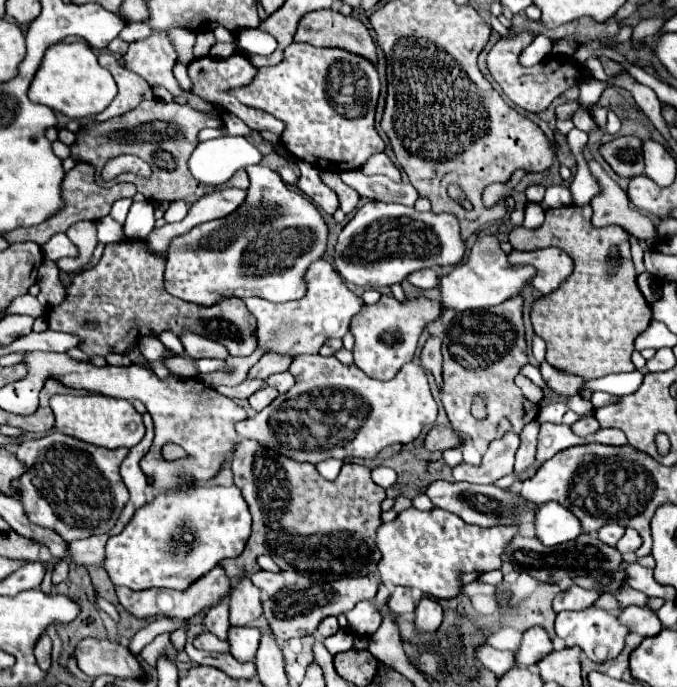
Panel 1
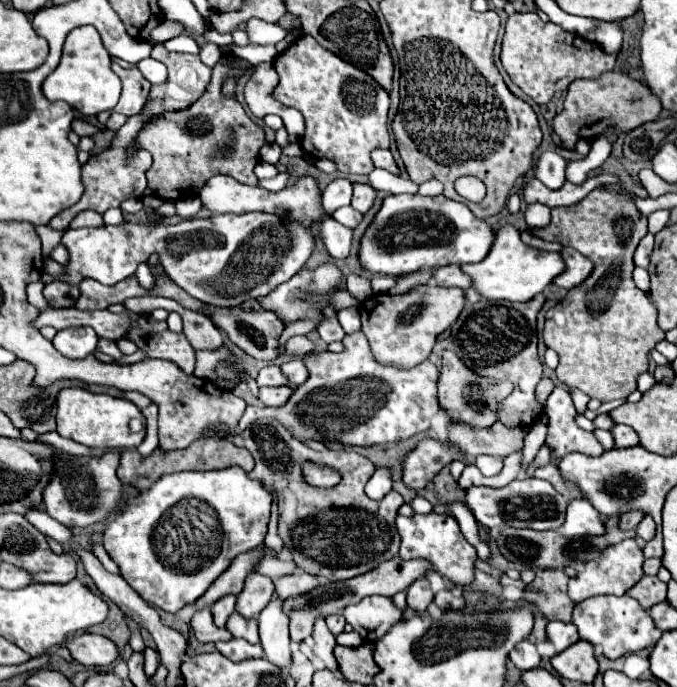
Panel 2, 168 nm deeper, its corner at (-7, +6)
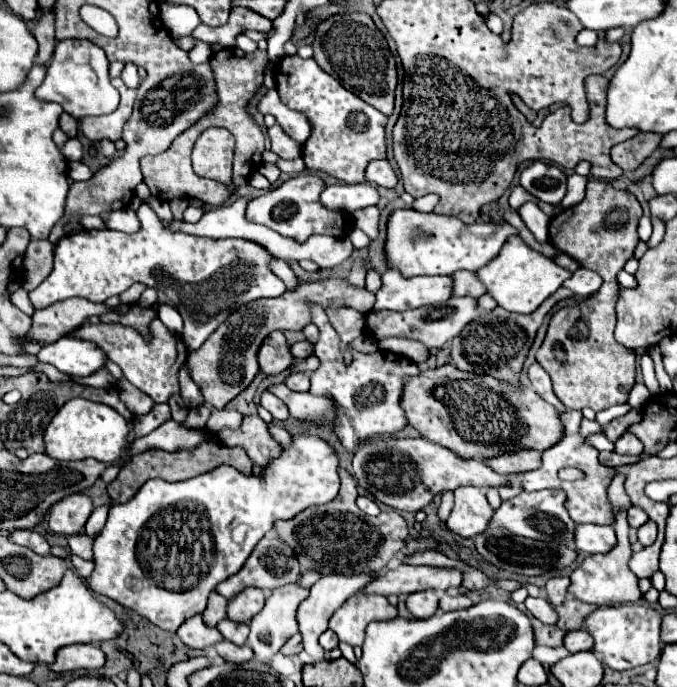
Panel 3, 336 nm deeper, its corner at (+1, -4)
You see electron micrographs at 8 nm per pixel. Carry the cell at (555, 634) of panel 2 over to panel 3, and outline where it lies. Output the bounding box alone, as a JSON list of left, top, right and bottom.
[565,629,593,653]

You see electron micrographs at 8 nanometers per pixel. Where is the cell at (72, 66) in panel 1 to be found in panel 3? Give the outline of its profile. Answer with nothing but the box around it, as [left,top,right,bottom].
[35,39,119,119]

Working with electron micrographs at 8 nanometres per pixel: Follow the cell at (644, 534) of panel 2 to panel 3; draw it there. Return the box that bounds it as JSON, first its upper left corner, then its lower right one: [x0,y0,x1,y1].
[639,521,657,547]

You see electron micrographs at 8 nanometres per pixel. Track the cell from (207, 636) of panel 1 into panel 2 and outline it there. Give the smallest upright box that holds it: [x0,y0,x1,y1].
[189,609,231,643]

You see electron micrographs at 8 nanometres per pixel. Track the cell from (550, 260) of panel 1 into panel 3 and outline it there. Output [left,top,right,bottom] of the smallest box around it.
[563,267,603,295]

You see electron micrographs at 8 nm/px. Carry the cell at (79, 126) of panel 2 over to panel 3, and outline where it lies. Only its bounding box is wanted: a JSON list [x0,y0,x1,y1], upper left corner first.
[59,113,77,137]

